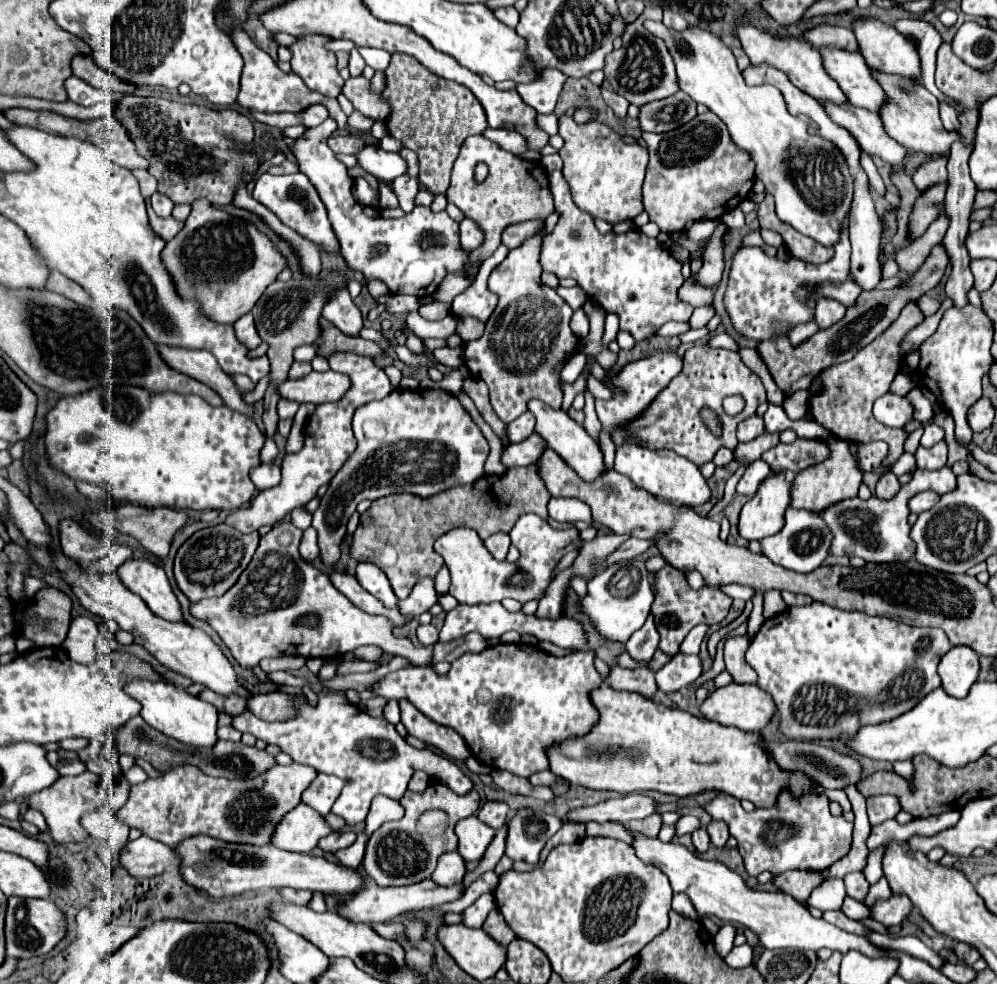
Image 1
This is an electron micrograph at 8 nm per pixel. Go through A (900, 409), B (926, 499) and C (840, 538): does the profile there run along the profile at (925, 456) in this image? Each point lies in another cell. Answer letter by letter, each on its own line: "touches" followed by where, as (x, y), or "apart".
A: apart
B: apart
C: touches (931, 469)

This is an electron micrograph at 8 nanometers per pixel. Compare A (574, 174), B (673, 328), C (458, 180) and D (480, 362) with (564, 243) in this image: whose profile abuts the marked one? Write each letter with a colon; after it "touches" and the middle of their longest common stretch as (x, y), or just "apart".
A: touches (572, 199)
B: touches (669, 321)
C: touches (550, 192)
D: touches (541, 252)

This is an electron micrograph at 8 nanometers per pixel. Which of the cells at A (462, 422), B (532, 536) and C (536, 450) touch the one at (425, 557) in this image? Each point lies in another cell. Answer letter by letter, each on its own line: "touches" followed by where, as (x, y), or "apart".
A: touches (430, 495)
B: touches (448, 531)
C: touches (521, 466)

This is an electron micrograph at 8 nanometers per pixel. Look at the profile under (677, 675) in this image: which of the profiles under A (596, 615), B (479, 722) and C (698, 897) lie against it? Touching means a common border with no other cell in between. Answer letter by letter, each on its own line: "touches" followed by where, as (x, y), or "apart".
A: apart
B: apart
C: apart

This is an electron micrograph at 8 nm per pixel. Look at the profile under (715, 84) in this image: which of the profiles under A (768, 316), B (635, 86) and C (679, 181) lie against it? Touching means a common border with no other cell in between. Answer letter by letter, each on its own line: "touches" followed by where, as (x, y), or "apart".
A: touches (840, 230)
B: touches (665, 45)
C: touches (733, 141)

